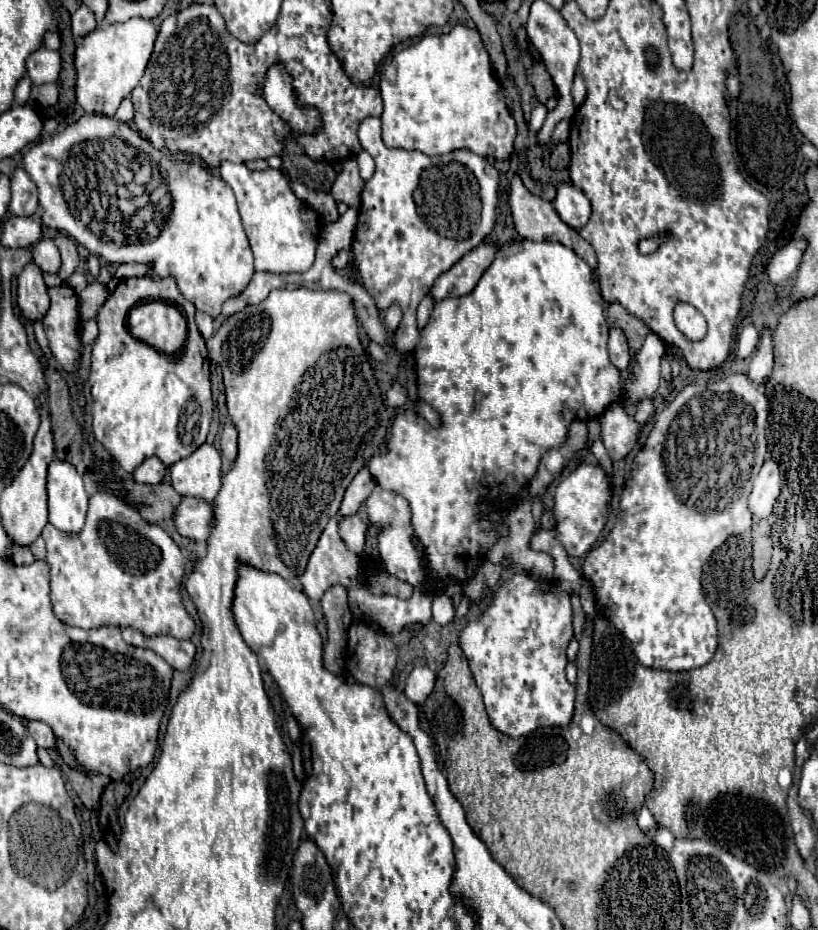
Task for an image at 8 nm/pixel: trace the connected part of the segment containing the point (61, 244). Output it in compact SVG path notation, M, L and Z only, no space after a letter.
M66 235L54 237L54 243L60 249L60 257L62 257L62 265L60 265L58 277L62 281L66 281L74 273L74 269L78 267L78 249L76 249L76 243Z

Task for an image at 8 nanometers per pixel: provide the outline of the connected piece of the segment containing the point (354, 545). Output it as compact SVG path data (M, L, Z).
M352 515L350 519L340 521L340 535L344 537L344 543L358 555L362 555L364 551L366 533L368 533L368 523L360 515Z

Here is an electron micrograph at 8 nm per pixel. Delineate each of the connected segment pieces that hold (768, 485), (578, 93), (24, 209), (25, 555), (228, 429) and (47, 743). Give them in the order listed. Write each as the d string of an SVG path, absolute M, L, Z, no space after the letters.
M766 461L758 477L754 479L754 487L748 497L748 509L756 521L766 519L772 513L774 503L780 495L780 479L781 472L778 471L778 465L774 461Z
M576 75L574 79L574 85L572 85L572 97L574 97L574 105L580 107L586 99L586 85L584 85L584 79L580 75Z
M18 167L14 171L10 179L10 187L12 187L12 197L8 203L8 211L20 217L34 215L38 209L38 189L24 169Z
M12 543L12 561L16 565L30 565L30 563L36 561L36 557L30 553L28 547L18 545L18 543Z
M224 423L222 425L222 433L220 433L220 451L228 461L236 459L238 453L238 443L236 443L236 427L232 423Z
M30 721L28 723L28 733L30 737L36 741L38 747L44 747L44 749L52 749L54 743L56 743L56 737L52 733L52 729L42 723L42 721Z

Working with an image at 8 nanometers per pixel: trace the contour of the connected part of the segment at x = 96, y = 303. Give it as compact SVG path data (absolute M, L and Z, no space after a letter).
M90 283L80 295L78 295L78 311L80 311L80 321L88 321L96 317L98 309L102 307L106 299L106 285L102 283Z

